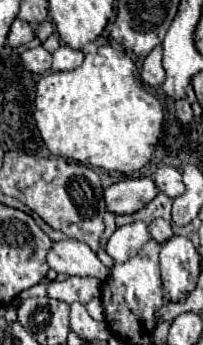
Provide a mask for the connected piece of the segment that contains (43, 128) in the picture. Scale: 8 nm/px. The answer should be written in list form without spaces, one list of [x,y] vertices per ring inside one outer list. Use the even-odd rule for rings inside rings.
[[[101,46],[85,54],[79,68],[45,74],[37,84],[33,116],[49,152],[123,174],[141,170],[159,140],[163,108],[133,72],[133,60],[125,52]]]

